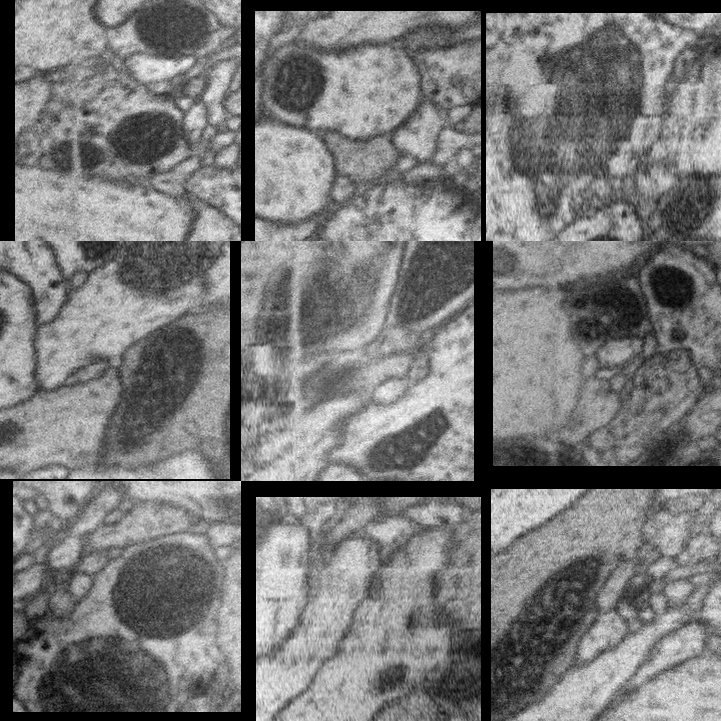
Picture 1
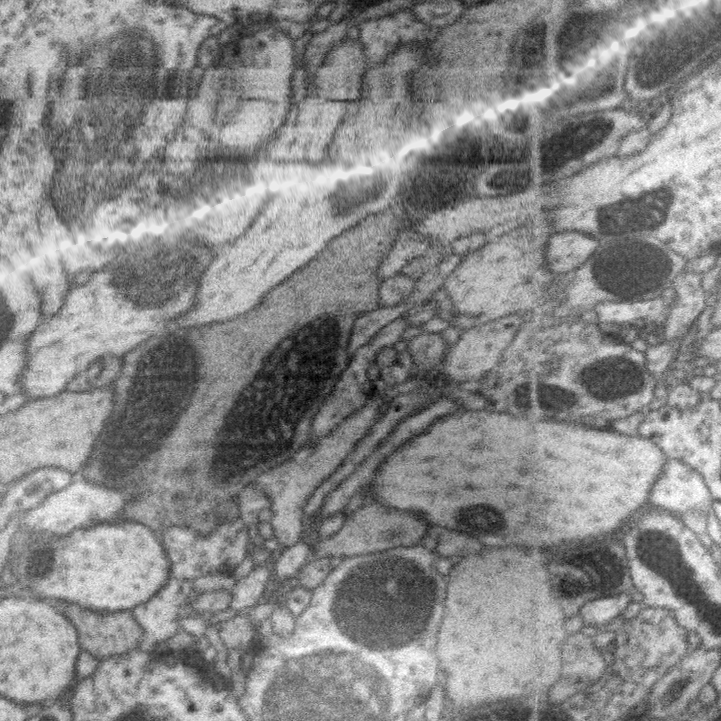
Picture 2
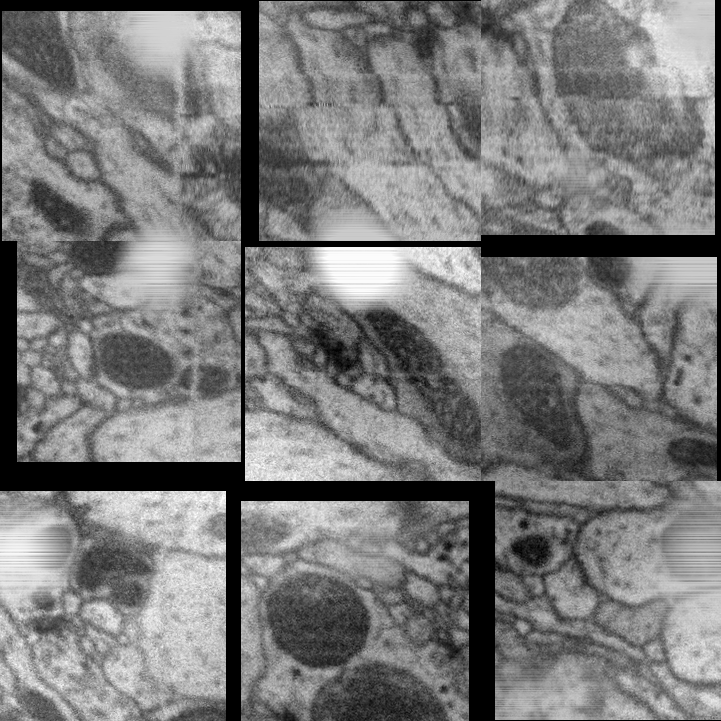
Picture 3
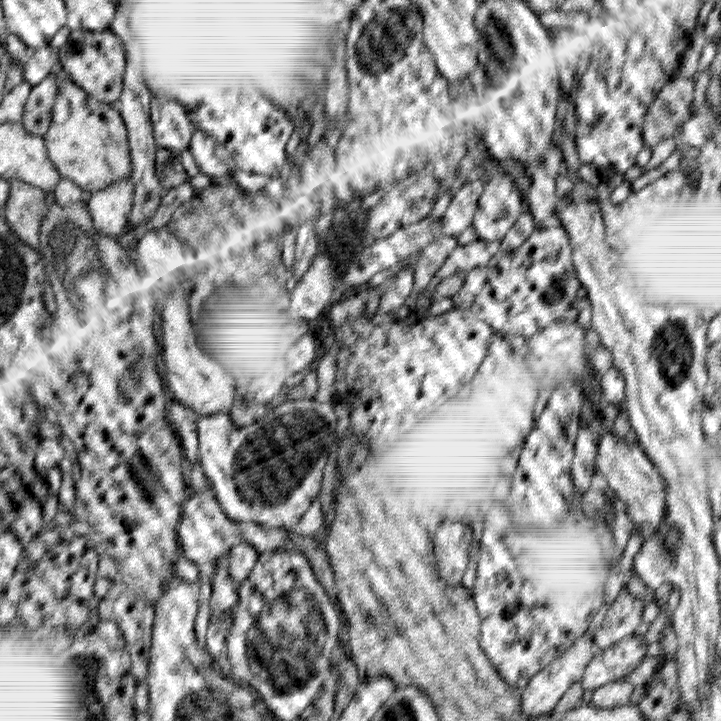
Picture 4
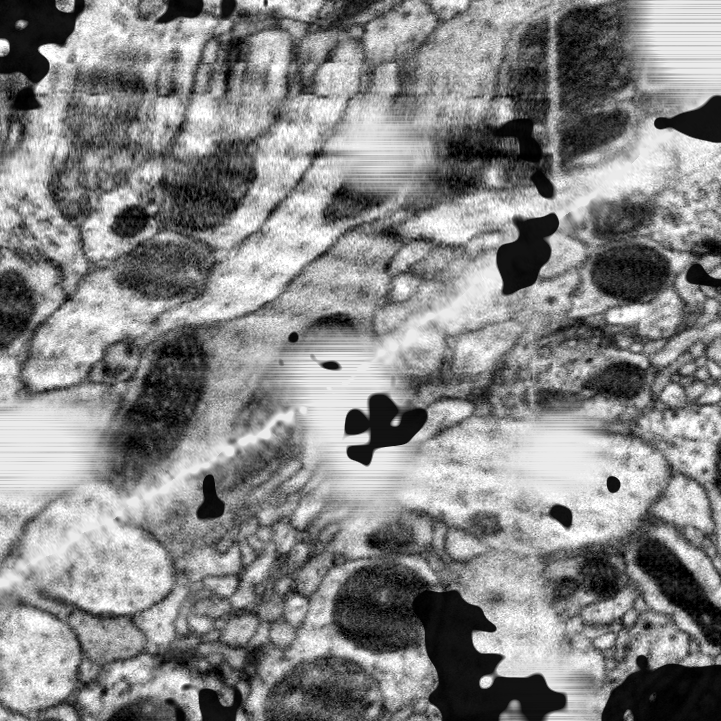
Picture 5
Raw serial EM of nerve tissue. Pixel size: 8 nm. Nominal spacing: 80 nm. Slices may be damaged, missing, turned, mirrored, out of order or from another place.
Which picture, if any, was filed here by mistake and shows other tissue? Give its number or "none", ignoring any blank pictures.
4

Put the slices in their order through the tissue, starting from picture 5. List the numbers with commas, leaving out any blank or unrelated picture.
5, 2, 1, 3

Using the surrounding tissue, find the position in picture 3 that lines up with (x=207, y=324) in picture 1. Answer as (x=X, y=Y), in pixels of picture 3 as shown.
(x=498, y=343)

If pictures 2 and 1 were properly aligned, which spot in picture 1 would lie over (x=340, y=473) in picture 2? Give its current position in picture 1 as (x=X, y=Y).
(x=598, y=718)

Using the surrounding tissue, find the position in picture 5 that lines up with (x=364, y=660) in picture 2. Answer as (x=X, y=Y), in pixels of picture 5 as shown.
(x=362, y=664)

